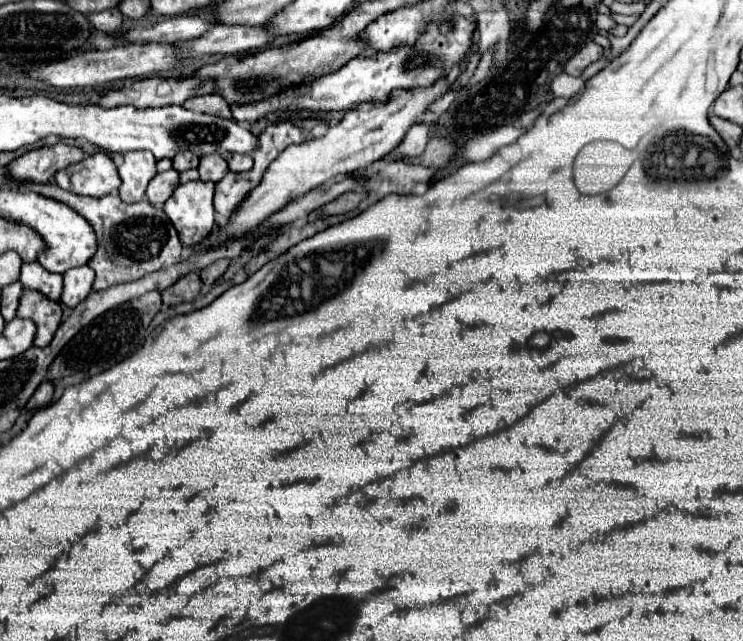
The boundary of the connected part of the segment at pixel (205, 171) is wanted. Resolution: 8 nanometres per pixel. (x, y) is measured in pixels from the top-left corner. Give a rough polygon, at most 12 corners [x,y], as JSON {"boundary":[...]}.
{"boundary":[[222,155],[200,157],[202,181],[218,183],[230,169]]}

